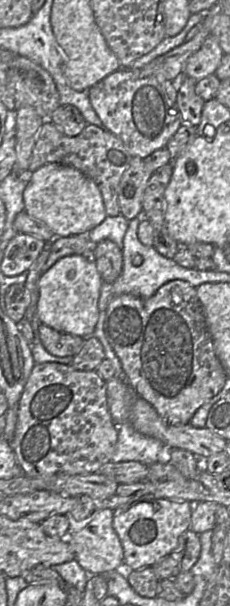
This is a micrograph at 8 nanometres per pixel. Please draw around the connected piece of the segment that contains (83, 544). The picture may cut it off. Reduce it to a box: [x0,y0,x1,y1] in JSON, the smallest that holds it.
[67,510,124,575]

